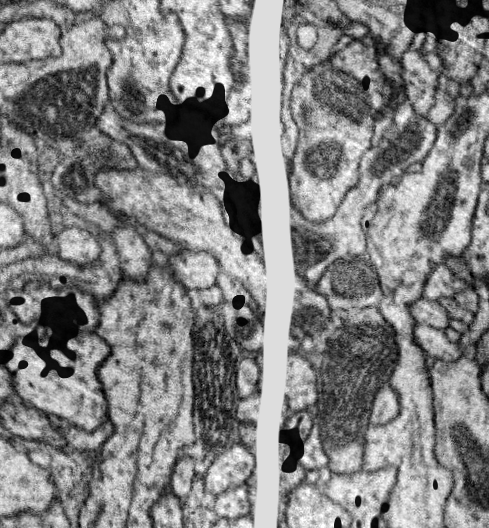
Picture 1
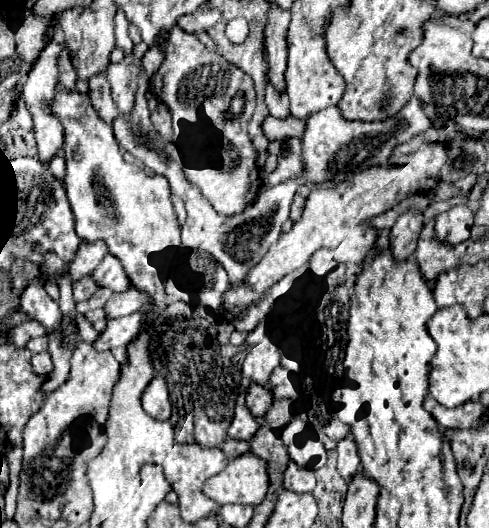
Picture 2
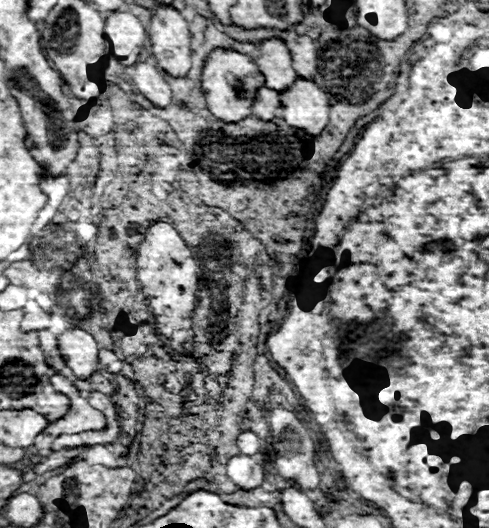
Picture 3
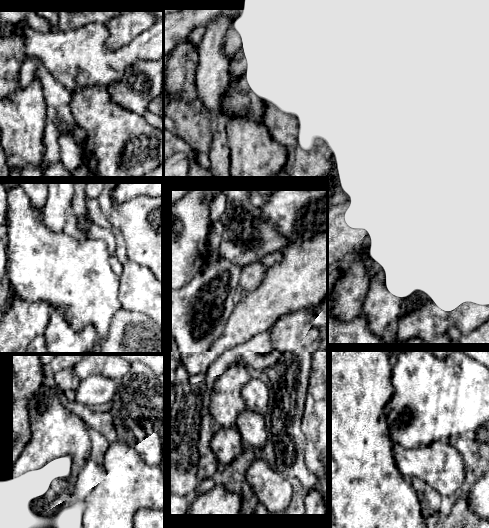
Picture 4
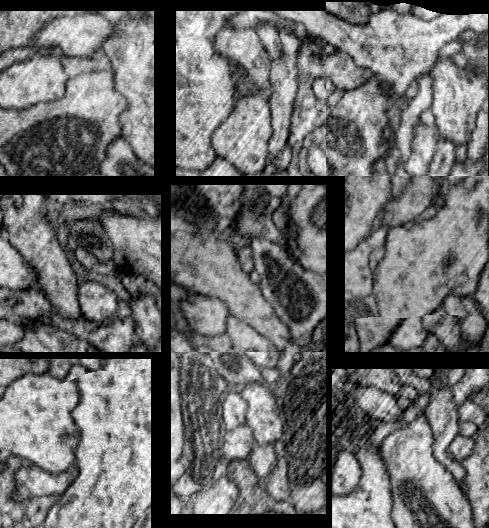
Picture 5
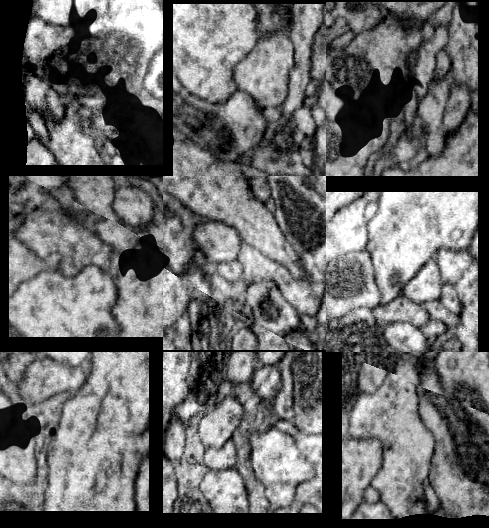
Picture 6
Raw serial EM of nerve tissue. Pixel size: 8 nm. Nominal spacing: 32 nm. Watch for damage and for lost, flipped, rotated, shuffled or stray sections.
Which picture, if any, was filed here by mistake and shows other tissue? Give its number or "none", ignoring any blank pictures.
3

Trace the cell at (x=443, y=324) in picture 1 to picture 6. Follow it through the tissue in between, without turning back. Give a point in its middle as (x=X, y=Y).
(x=404, y=310)

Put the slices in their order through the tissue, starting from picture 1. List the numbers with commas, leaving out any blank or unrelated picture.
1, 2, 5, 6, 4

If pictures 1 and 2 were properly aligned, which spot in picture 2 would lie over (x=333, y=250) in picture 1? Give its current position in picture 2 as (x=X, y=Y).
(x=215, y=243)

